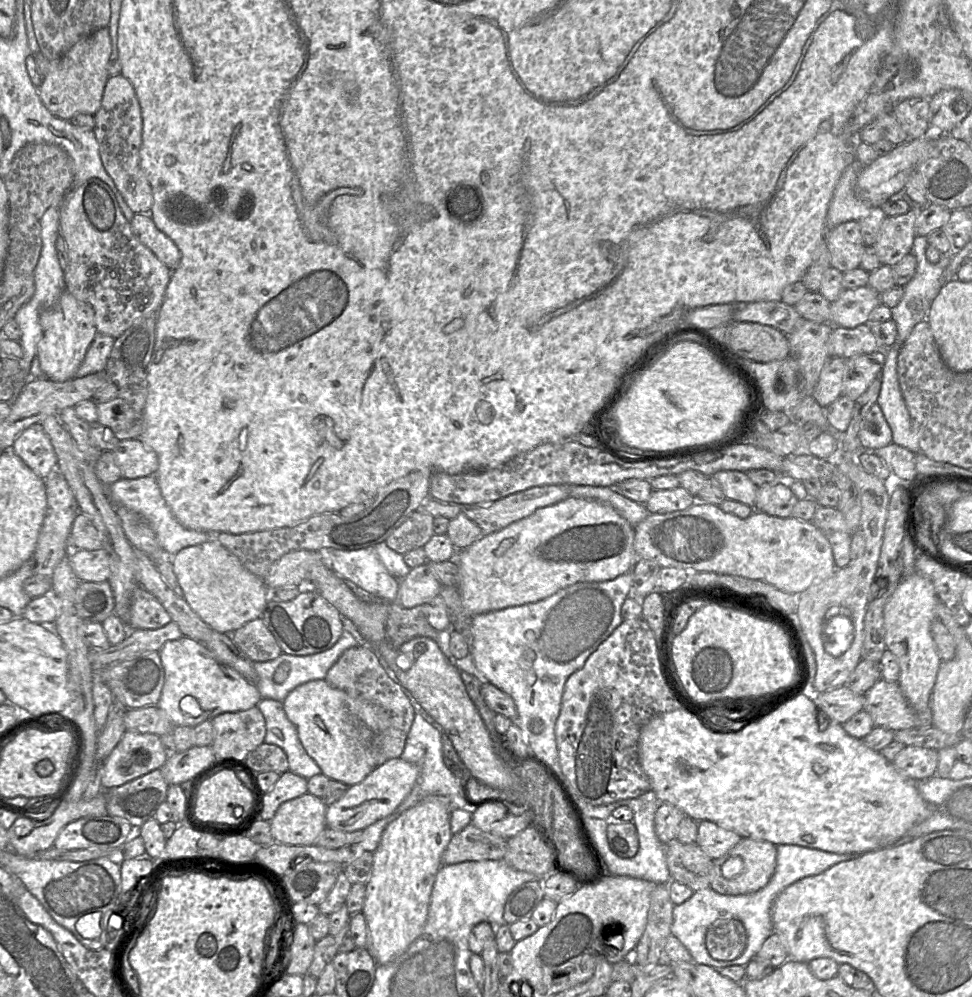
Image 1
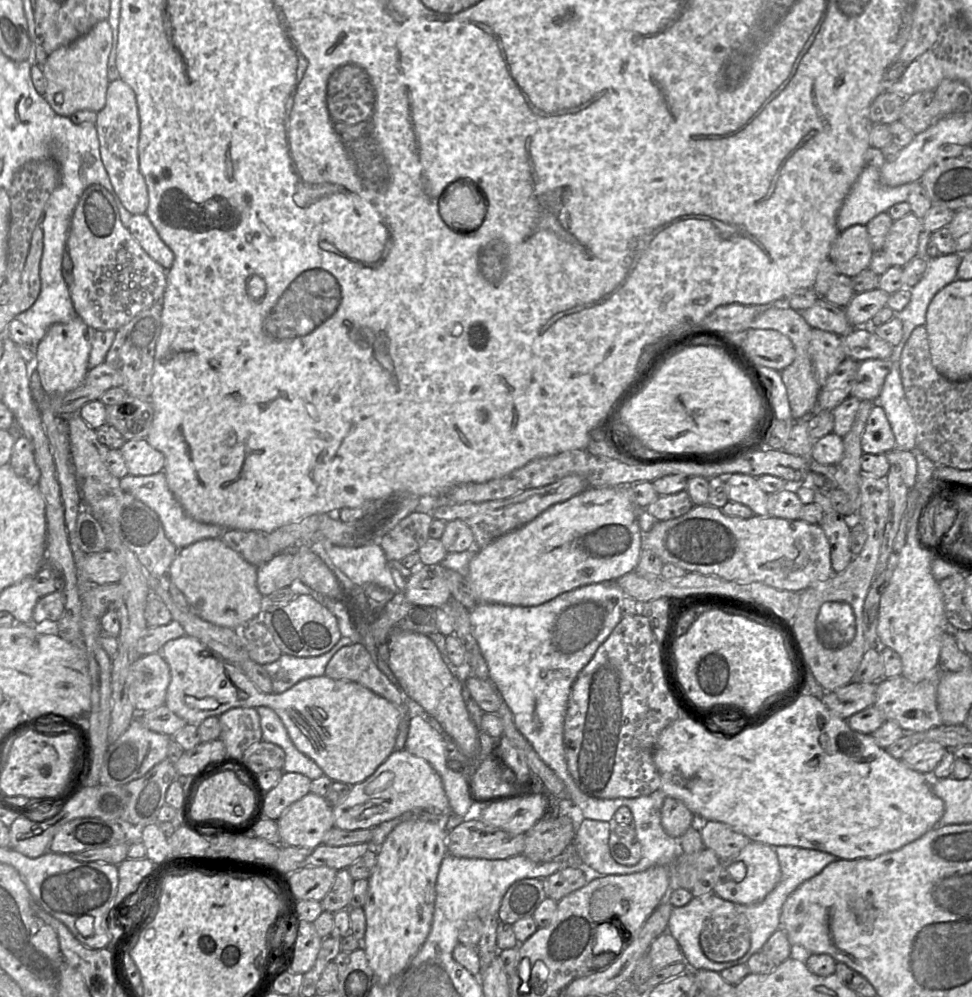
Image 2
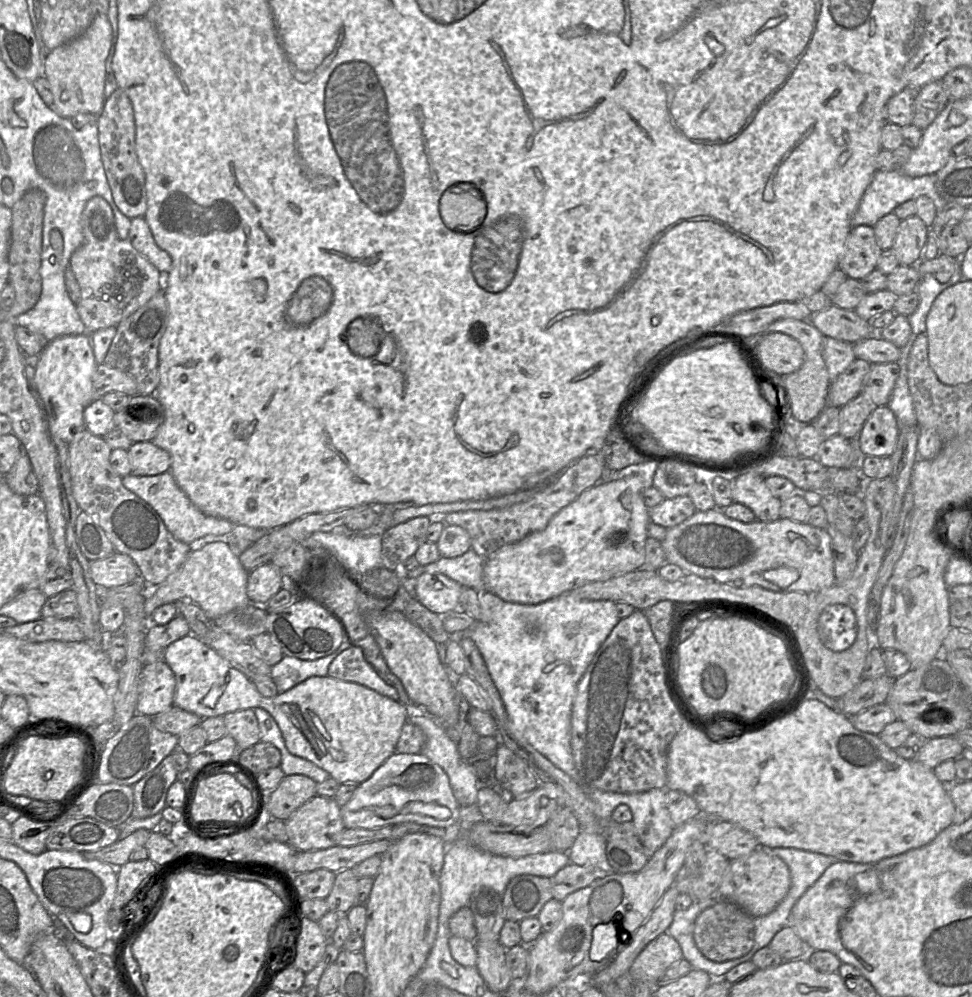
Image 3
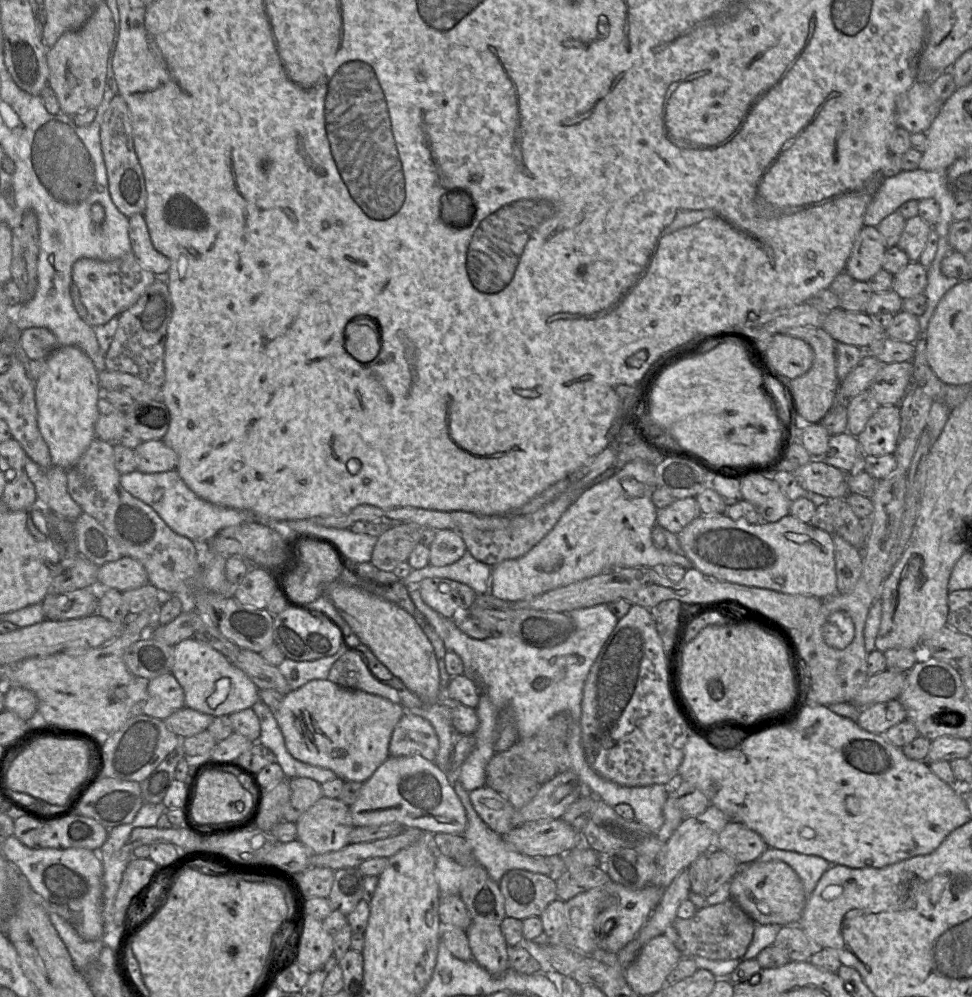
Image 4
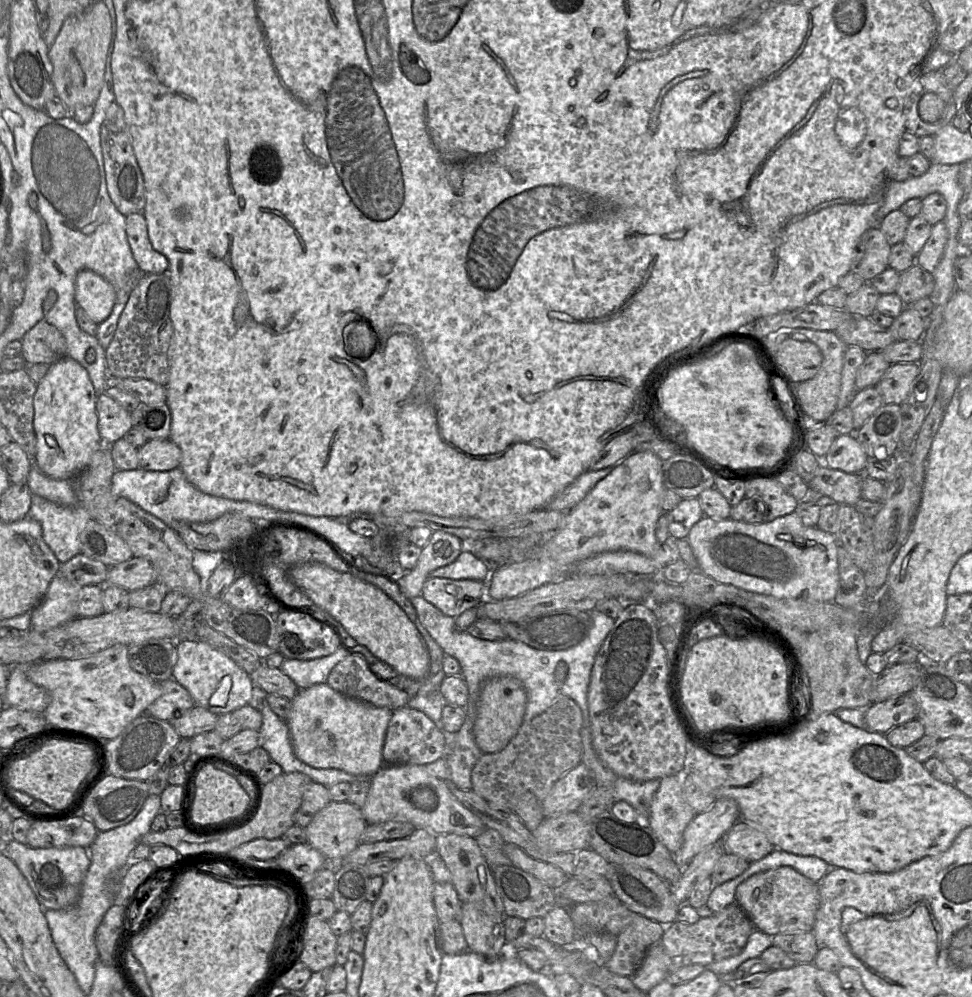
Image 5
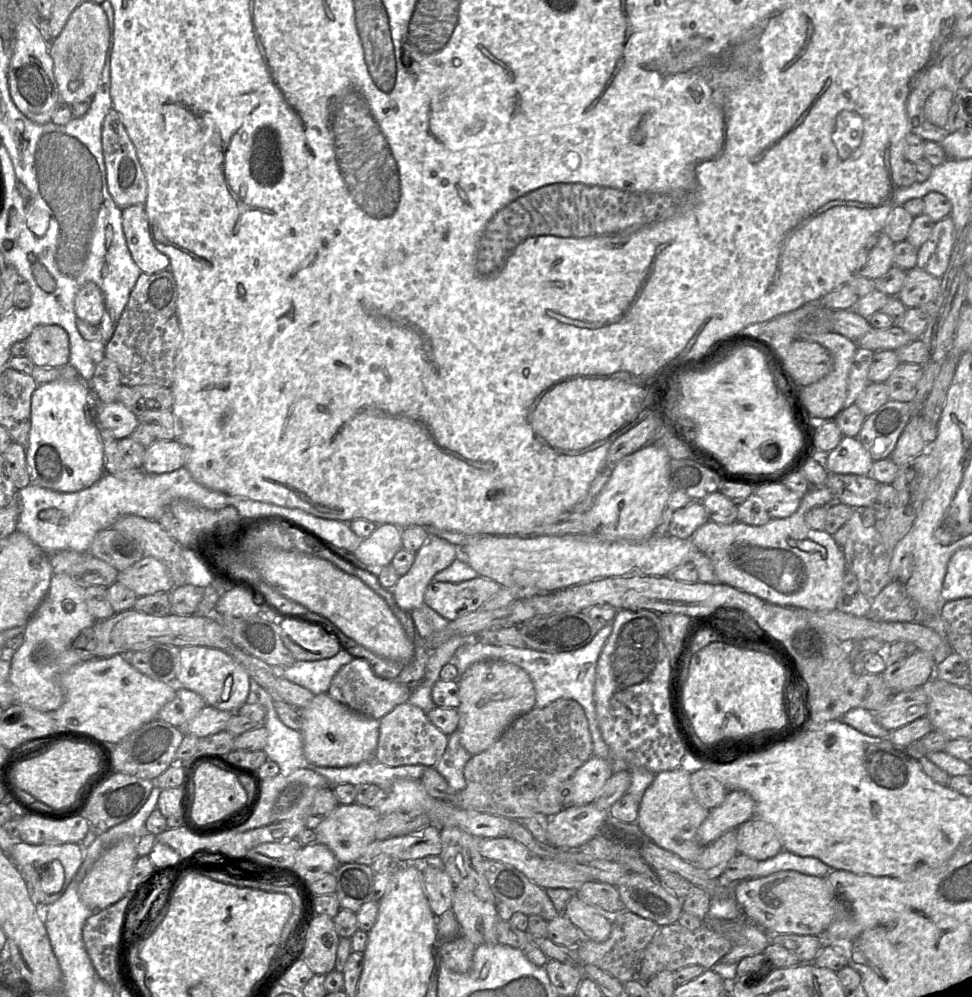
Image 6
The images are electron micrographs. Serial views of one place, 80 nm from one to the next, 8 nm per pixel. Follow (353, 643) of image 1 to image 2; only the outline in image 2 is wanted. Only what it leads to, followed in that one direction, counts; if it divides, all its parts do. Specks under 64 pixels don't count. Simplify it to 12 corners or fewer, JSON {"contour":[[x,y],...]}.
{"contour":[[342,636],[320,656],[282,653],[263,665],[280,694],[303,679],[324,675],[331,658],[352,644]]}

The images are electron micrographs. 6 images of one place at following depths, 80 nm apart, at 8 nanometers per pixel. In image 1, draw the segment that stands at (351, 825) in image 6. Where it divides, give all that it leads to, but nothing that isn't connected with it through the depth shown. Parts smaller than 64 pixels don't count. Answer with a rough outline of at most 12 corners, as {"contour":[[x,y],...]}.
{"contour":[[309,792],[282,803],[269,821],[274,841],[313,845],[327,806]]}

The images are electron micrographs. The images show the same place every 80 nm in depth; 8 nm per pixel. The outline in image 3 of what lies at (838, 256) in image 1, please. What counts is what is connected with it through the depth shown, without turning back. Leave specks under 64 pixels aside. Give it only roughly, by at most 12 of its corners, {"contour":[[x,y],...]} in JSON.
{"contour":[[852,227],[838,268],[860,281],[881,251],[873,227]]}

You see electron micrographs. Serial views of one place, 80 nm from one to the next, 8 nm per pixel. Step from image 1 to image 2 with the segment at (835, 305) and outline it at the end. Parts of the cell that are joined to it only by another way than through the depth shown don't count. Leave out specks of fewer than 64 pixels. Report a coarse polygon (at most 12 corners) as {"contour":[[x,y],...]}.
{"contour":[[878,288],[855,293],[844,308],[853,327],[868,322],[887,306],[887,292]]}

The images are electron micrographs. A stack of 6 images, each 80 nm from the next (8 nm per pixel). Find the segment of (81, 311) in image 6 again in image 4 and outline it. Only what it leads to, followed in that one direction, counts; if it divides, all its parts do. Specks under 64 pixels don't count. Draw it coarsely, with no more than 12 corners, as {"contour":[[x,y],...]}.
{"contour":[[133,252],[81,258],[72,281],[86,323],[107,323],[133,306],[156,275]]}

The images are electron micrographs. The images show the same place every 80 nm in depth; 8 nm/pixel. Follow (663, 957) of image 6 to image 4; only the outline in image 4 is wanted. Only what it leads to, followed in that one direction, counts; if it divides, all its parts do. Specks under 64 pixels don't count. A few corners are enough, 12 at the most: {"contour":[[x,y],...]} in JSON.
{"contour":[[732,899],[673,923],[682,957],[741,958],[755,922]]}

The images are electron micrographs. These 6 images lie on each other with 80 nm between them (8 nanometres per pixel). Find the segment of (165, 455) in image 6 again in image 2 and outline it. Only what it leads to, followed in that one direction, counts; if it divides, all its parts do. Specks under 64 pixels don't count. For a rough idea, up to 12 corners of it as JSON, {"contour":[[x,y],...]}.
{"contour":[[145,439],[120,448],[128,473],[163,472],[165,456]]}

